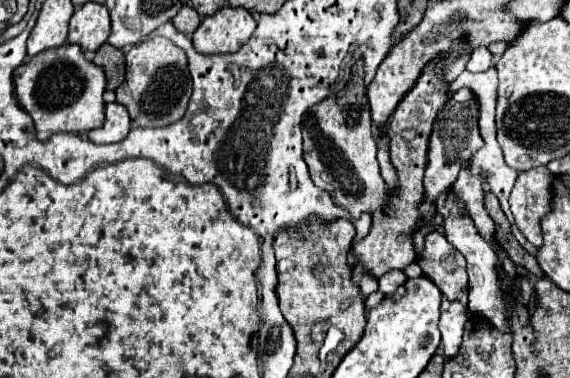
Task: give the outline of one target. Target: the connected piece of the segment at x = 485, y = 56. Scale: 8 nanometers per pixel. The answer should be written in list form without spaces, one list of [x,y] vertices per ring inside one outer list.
[[[478,46],[472,52],[472,56],[470,56],[468,64],[466,64],[466,70],[470,70],[470,72],[484,72],[490,66],[492,66],[492,54],[488,52],[486,46]]]

